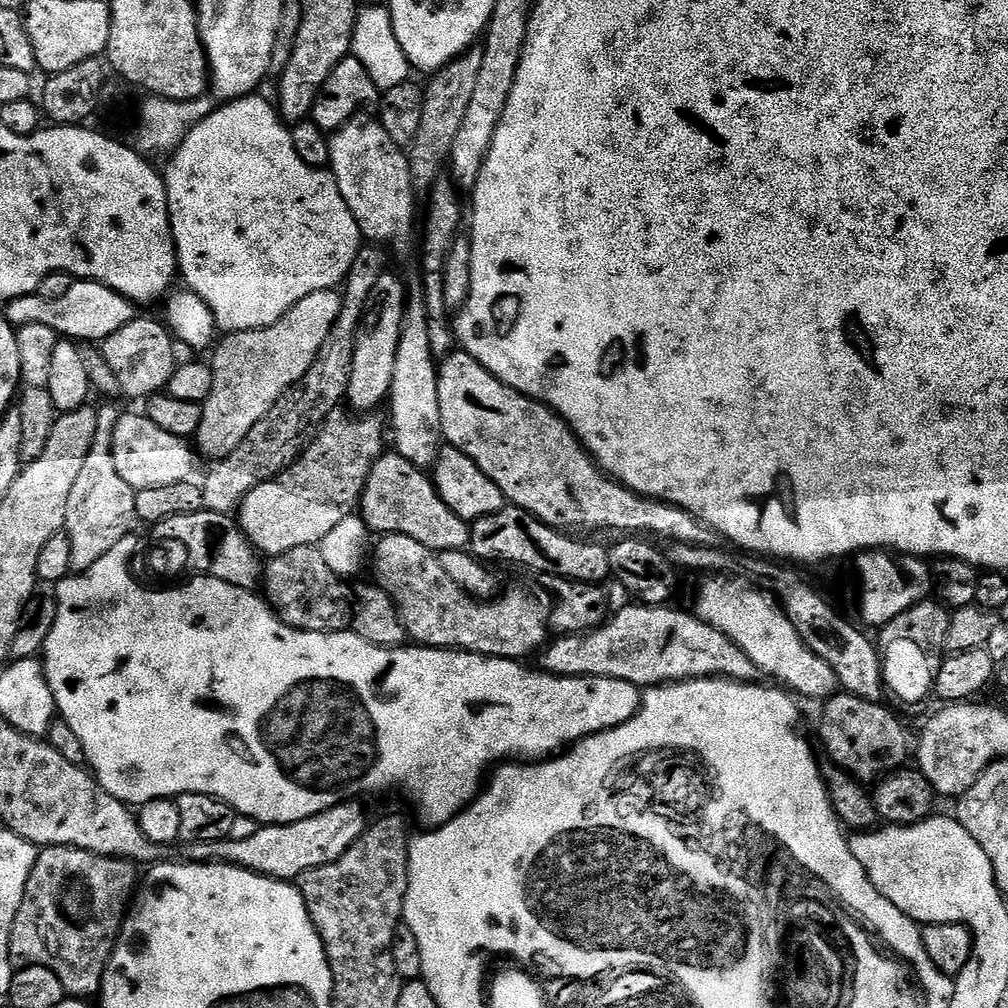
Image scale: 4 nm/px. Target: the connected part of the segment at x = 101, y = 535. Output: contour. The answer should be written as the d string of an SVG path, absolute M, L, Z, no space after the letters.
M115 403L105 404L108 405L98 411L98 434L94 438L94 446L90 446L90 454L86 454L86 463L66 501L64 531L70 534L70 562L76 574L90 570L90 566L94 566L94 562L98 562L98 558L103 558L109 550L114 550L122 538L133 535L132 527L138 524L137 489L132 488L130 482L125 482L122 474L118 474L112 453L112 435L122 412L112 405Z

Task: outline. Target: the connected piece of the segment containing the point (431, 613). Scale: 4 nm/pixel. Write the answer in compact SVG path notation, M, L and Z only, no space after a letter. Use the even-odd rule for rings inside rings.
M397 532L381 535L377 540L380 541L377 544L375 541L374 555L370 560L370 568L372 564L376 571L375 583L386 590L386 594L390 594L400 611L404 628L417 645L426 648L451 648L462 652L476 652L479 656L500 656L503 660L519 661L524 658L520 656L528 656L536 651L539 653L549 643L548 628L550 632L550 625L553 623L552 601L548 593L539 587L505 587L495 598L481 602L462 590L462 586L458 586L458 582L454 582L454 578L450 578L450 574L442 570L439 555L422 546L422 542L414 542L414 538Z

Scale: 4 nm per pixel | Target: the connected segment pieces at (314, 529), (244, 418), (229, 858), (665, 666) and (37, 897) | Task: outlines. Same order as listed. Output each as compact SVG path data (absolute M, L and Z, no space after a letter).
M344 410L330 413L328 421L316 433L316 439L282 475L270 482L262 482L262 486L254 486L254 490L246 494L238 509L238 523L261 557L281 556L298 546L318 546L324 541L326 534L330 534L330 530L338 526L338 522L357 511L370 470L386 451L386 424L385 421L383 424L376 414L351 415L347 416Z
M331 288L306 294L302 302L269 328L230 332L223 337L224 341L215 345L216 357L210 360L216 374L214 390L202 405L202 426L194 437L201 457L209 456L209 461L219 462L242 446L246 434L270 414L278 398L314 366L326 338L338 322L343 301L343 295Z
M359 799L345 800L338 806L330 806L330 810L322 810L322 814L302 818L302 822L260 826L250 838L184 844L183 859L194 864L234 864L237 868L257 872L259 876L292 882L306 874L306 870L338 862L338 858L342 858L358 838L362 838L370 826L370 819L360 804L363 803Z
M628 602L620 613L609 615L605 624L591 632L564 634L543 649L543 671L553 676L597 676L618 678L641 690L681 680L723 678L752 682L758 669L750 658L722 630L714 630L691 611L679 612L673 606L653 606Z
M45 847L37 855L34 870L30 870L22 906L18 906L18 914L14 914L14 926L10 930L10 962L13 969L30 966L49 968L60 976L69 997L95 997L138 888L136 871L138 868L133 861L121 860L119 856L99 856L81 848Z

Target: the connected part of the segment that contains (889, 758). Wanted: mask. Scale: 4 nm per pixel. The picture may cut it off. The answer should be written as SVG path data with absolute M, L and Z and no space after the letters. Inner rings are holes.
M841 691L829 696L821 707L824 709L820 712L820 740L828 751L827 759L861 782L879 781L910 760L908 732L903 722L882 705Z

